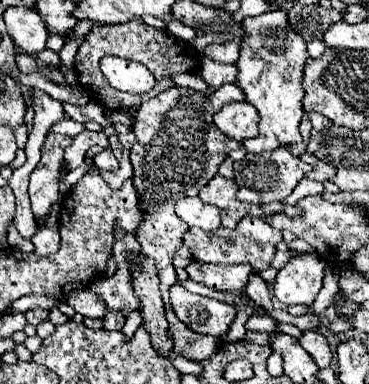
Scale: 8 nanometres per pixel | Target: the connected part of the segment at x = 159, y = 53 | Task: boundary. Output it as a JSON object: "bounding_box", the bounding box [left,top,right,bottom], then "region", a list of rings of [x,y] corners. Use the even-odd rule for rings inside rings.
{"bounding_box":[74,19,200,111],"region":[[[136,19],[134,23],[122,23],[122,27],[92,27],[90,33],[84,37],[82,45],[78,47],[74,69],[78,73],[80,89],[86,91],[94,103],[110,111],[130,111],[130,109],[138,109],[142,101],[156,97],[160,91],[174,87],[172,77],[176,73],[186,73],[186,71],[196,73],[196,69],[200,69],[200,53],[196,53],[196,49],[190,43],[176,39],[168,31],[158,31],[146,25],[142,19]],[[104,55],[116,55],[116,57],[146,65],[150,73],[156,77],[156,87],[142,95],[130,95],[130,93],[122,93],[114,89],[100,71],[100,59]],[[196,57],[198,57],[198,63],[196,63]]]}

